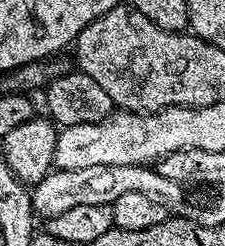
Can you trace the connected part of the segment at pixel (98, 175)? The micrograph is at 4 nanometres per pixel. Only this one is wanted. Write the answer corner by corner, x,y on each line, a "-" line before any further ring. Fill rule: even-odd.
141,164
130,166
86,166
85,169
66,170
55,169
42,180
33,185
32,208
43,219
57,217
63,211
70,210
73,206
106,205
118,200
119,195
137,191
149,196
155,203
161,203
169,215
186,218
191,215
192,204
186,194
187,189
176,182
165,178
156,172
155,167

